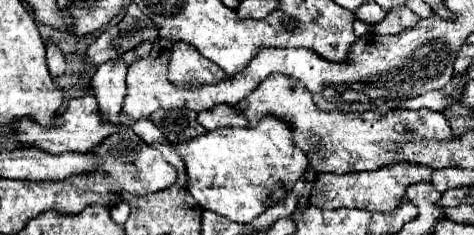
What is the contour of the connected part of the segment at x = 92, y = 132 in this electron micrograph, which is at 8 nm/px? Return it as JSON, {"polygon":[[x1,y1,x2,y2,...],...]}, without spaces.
{"polygon":[[86,93,82,97,72,99,68,103,68,109,58,119,62,121,62,127,52,127,52,129,46,129,46,127,42,127,34,121,28,121,28,119,20,119,20,121,16,121,16,135,18,135,20,143,24,143,26,147,38,147,48,153,64,153,64,151,86,153,86,151,92,151,94,147,98,147,112,133,120,131,118,125,110,125,100,119,98,103,96,103,96,97,92,97,92,93]]}

